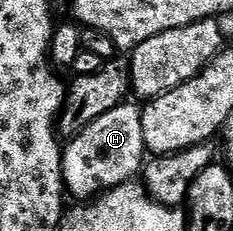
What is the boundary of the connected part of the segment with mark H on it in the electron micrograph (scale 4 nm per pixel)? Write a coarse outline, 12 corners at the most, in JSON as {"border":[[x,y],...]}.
{"border":[[122,102],[64,145],[64,191],[89,202],[146,160],[141,108]]}

